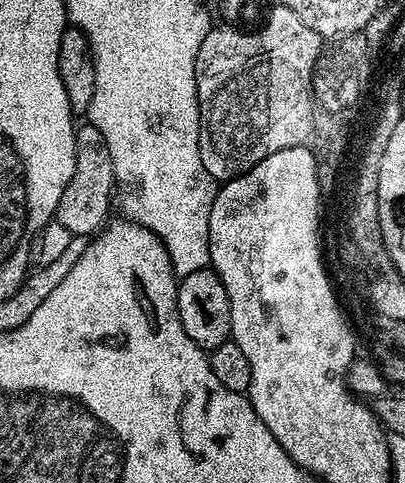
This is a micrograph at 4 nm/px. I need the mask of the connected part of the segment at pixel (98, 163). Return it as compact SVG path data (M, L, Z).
M88 122L83 123L75 131L76 150L76 170L64 190L60 194L60 206L56 213L56 219L64 230L70 232L71 237L86 236L90 238L95 235L107 223L110 212L110 199L114 196L116 181L114 178L114 167L112 166L112 154L108 154L108 142L104 142L104 134L96 130Z

